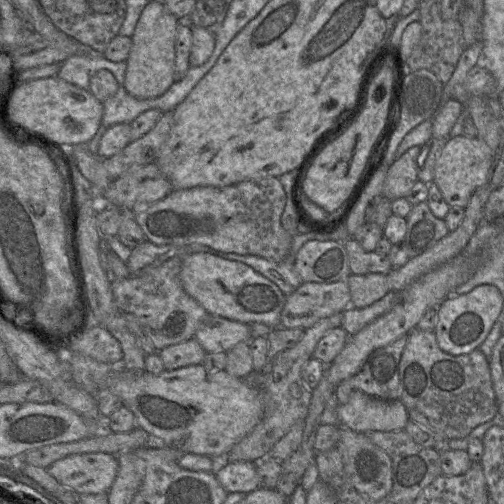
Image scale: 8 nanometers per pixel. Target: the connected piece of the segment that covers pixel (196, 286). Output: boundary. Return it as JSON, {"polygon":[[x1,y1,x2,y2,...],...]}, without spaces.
{"polygon":[[187,253,179,274,185,292,208,314,245,324,262,323,269,328,280,327,280,315,286,295,280,288,250,266,210,253]]}

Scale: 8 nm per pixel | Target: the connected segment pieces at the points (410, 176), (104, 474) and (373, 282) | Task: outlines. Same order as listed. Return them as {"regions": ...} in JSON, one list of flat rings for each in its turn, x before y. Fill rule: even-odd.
{"regions":[[[413,146,389,167,383,186,383,196,392,201,406,198,418,180,418,156,421,146]],[[96,452,67,456,47,471,62,485,83,494,108,492,118,471,117,455]],[[350,274,347,278,351,305,355,308,370,306,389,292,387,274]]]}

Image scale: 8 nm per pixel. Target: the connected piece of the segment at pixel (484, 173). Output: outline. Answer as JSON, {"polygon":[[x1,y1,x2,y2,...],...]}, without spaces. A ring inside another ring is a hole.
{"polygon":[[449,137,437,157,433,182,450,206,466,208,473,193,489,181,495,153,479,137]]}

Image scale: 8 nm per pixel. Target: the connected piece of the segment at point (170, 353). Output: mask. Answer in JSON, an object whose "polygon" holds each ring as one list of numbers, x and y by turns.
{"polygon":[[195,338,170,345,158,352,165,370,175,370,203,362,206,351]]}

